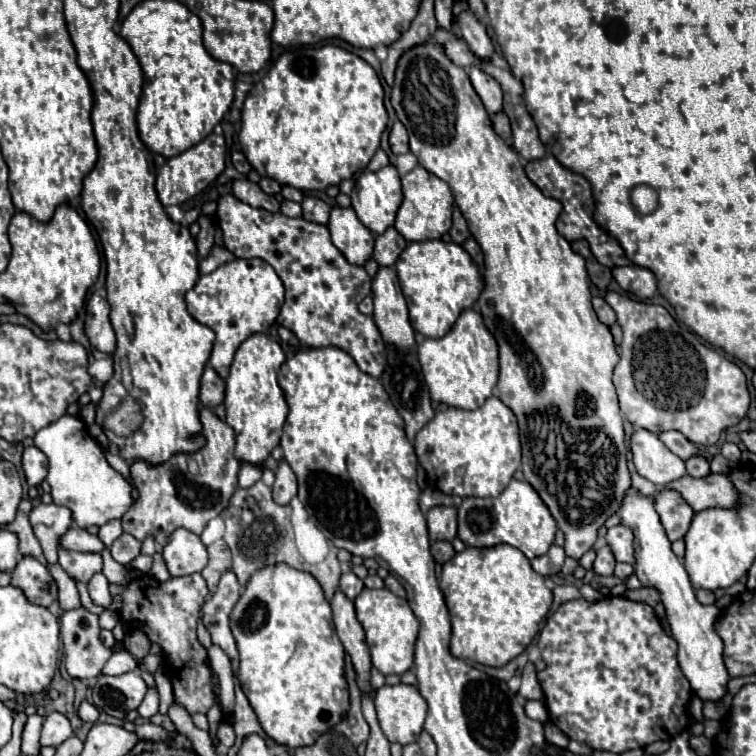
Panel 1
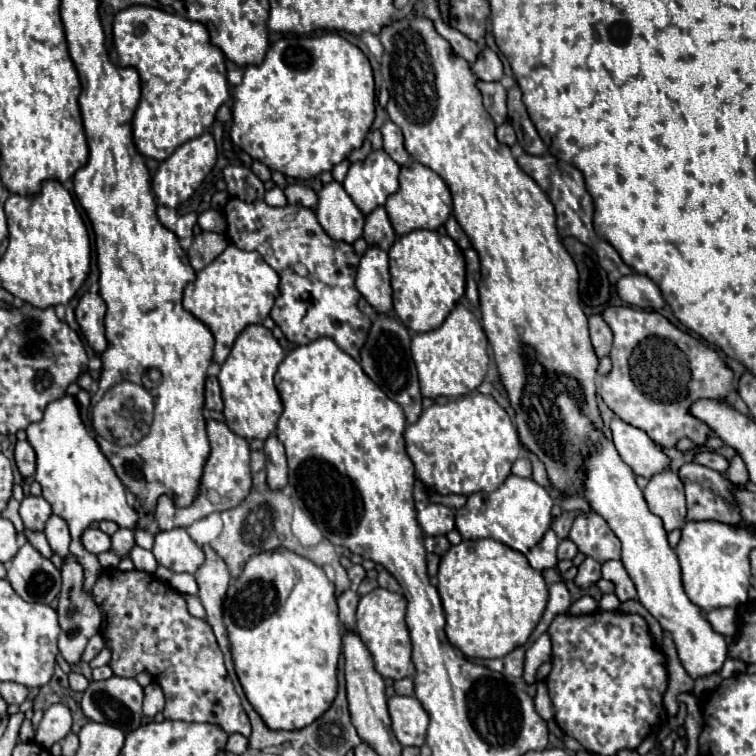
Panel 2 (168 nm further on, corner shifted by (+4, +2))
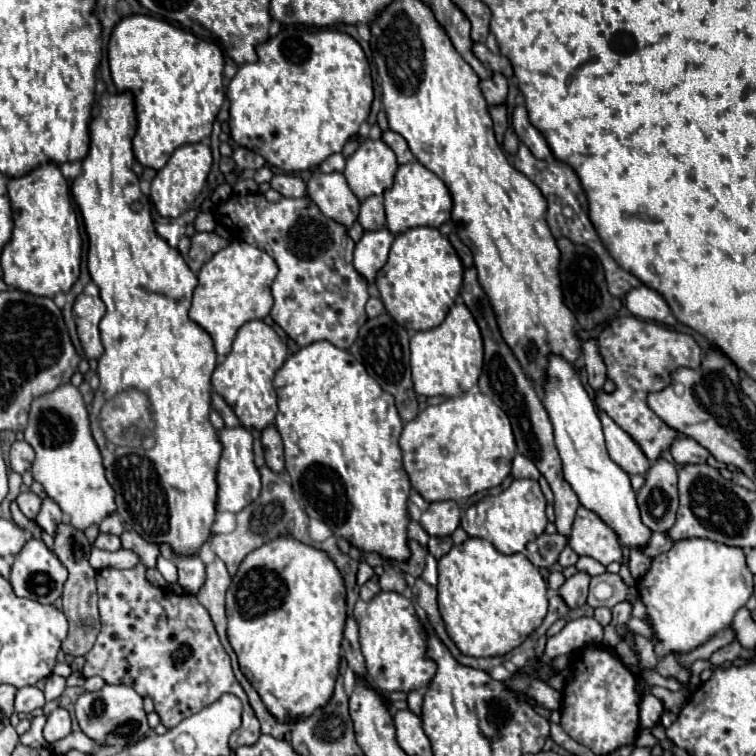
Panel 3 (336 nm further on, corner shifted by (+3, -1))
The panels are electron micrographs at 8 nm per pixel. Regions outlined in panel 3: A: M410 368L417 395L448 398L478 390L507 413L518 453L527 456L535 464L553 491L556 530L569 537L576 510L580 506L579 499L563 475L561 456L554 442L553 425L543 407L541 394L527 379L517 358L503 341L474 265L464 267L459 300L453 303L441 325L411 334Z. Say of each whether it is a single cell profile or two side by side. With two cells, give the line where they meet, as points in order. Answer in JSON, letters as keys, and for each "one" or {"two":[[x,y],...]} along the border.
{"A":{"two":[[459,300],[466,305],[474,317],[482,338],[483,364],[477,380],[477,389]]}}

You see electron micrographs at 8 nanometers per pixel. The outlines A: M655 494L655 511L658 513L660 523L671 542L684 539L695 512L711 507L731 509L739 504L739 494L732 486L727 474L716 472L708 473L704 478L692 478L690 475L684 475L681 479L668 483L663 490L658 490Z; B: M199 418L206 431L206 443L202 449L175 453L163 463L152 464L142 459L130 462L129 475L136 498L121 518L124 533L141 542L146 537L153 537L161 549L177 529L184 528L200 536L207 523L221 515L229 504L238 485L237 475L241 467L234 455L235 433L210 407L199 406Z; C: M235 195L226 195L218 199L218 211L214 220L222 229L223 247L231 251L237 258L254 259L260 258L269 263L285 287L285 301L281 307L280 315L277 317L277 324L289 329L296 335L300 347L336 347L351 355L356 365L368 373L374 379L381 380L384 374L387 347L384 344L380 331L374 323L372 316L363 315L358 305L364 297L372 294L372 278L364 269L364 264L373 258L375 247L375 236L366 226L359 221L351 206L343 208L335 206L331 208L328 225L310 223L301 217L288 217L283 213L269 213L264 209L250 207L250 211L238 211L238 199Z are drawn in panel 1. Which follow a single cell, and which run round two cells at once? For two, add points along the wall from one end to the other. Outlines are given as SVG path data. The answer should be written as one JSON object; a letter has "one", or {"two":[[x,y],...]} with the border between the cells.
{"A":{"two":[[663,489],[675,490],[694,512]]},"B":"one","C":{"two":[[327,225],[331,242],[341,254],[352,264],[363,267]]}}

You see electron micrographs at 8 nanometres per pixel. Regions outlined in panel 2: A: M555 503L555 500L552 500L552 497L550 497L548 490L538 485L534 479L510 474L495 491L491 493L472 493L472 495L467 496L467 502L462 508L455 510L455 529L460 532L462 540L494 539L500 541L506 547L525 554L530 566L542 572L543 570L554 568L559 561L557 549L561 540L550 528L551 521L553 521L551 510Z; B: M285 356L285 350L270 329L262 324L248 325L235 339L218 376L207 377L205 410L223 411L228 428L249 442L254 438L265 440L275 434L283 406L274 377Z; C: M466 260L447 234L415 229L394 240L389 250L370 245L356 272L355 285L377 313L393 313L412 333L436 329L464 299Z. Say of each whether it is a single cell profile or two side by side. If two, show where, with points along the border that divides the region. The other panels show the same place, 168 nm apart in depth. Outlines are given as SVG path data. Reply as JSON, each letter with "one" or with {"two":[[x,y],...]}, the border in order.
{"A":{"two":[[549,527],[538,541],[525,554]]},"B":{"two":[[217,377],[220,394],[223,410]]},"C":{"two":[[387,250],[389,281],[392,312]]}}

